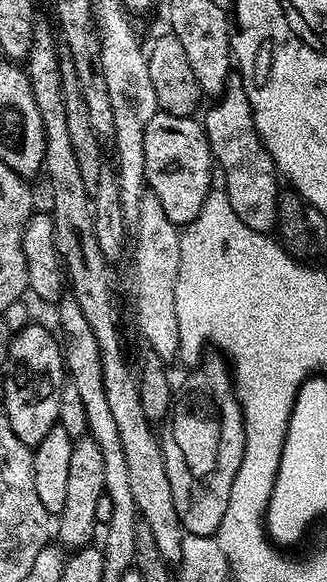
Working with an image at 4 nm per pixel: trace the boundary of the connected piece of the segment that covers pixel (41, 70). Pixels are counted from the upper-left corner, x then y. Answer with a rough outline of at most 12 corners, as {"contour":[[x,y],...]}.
{"contour":[[34,22],[23,66],[43,123],[55,249],[103,361],[140,522],[181,561],[165,458],[121,349],[63,106],[59,39]]}

